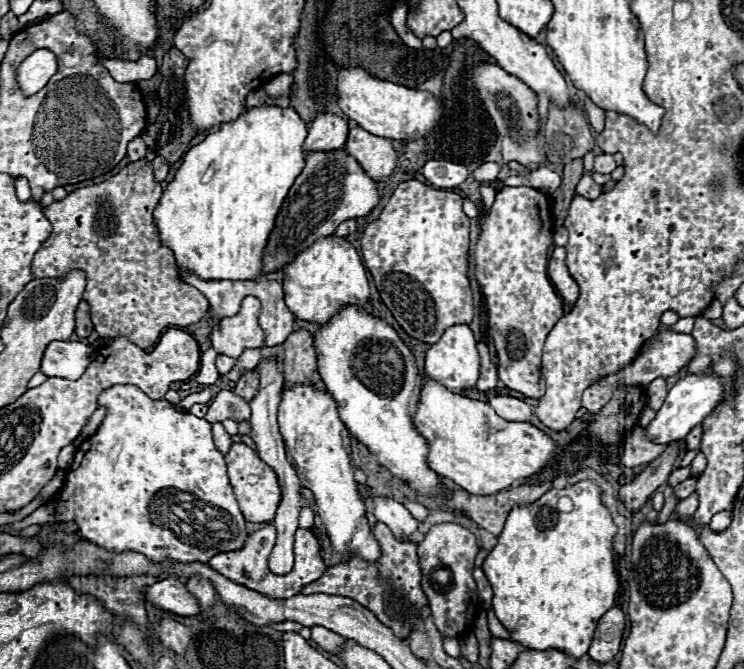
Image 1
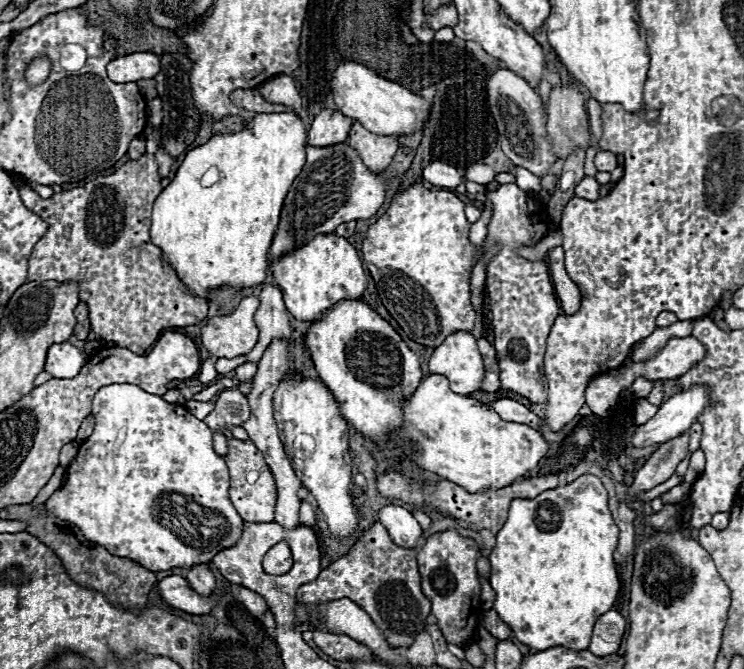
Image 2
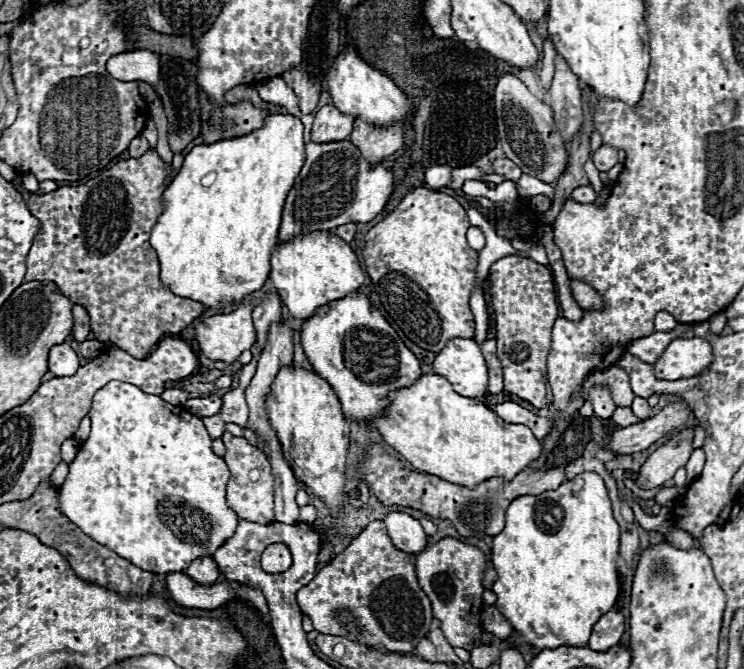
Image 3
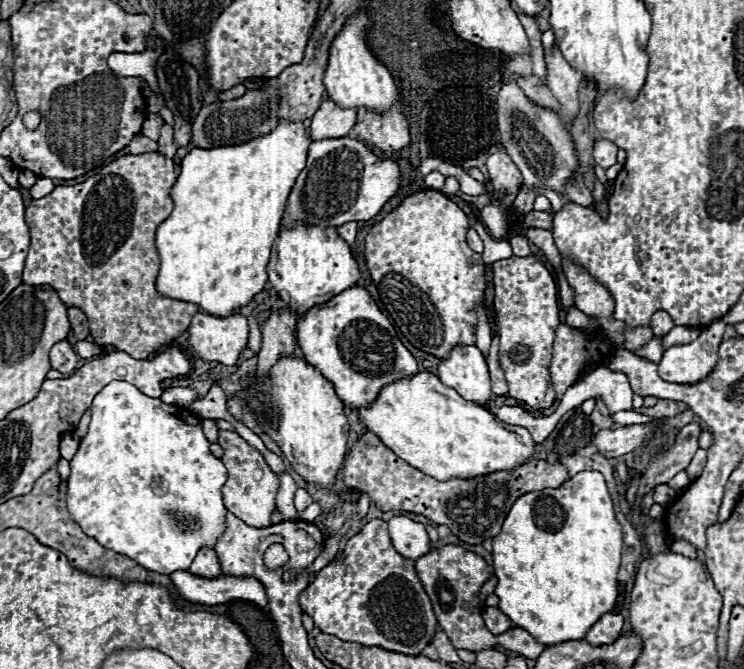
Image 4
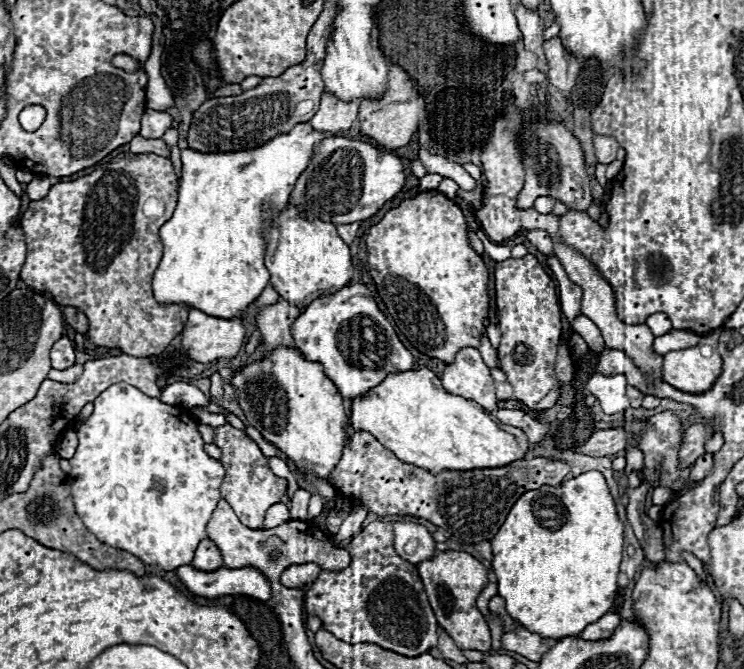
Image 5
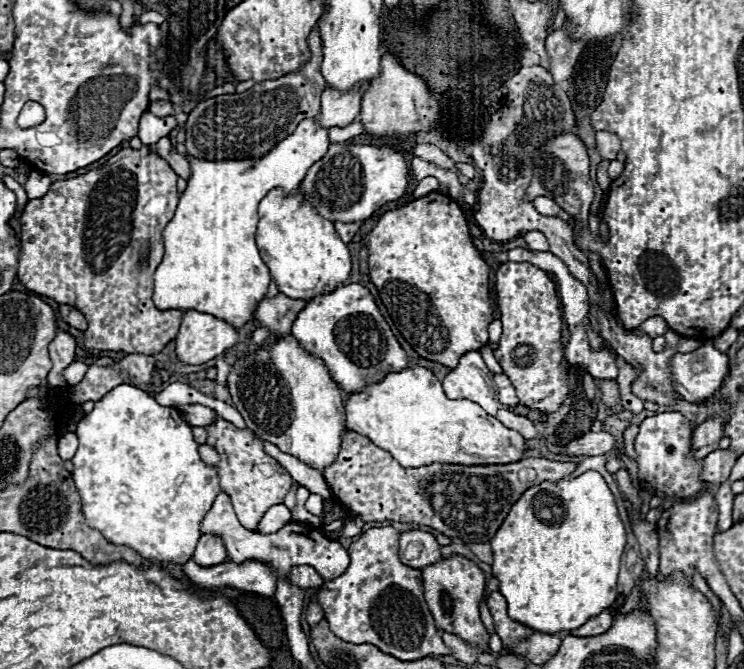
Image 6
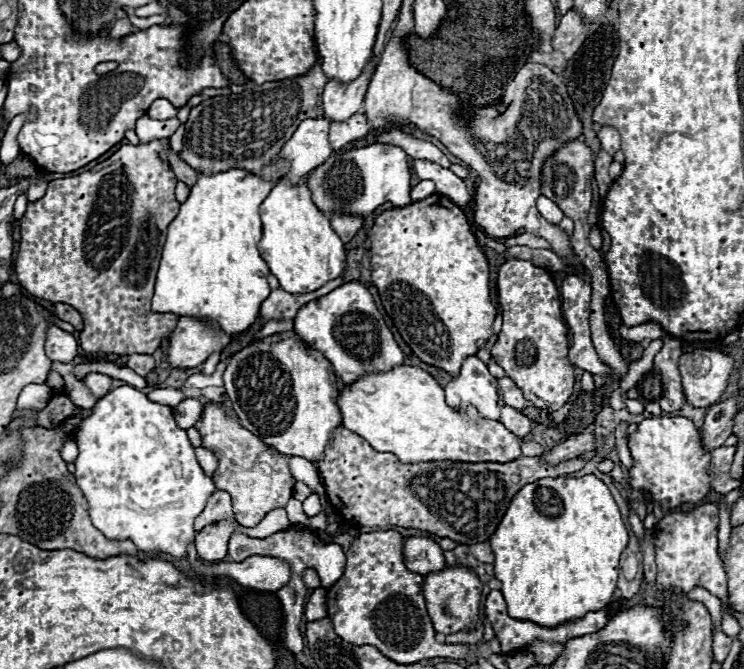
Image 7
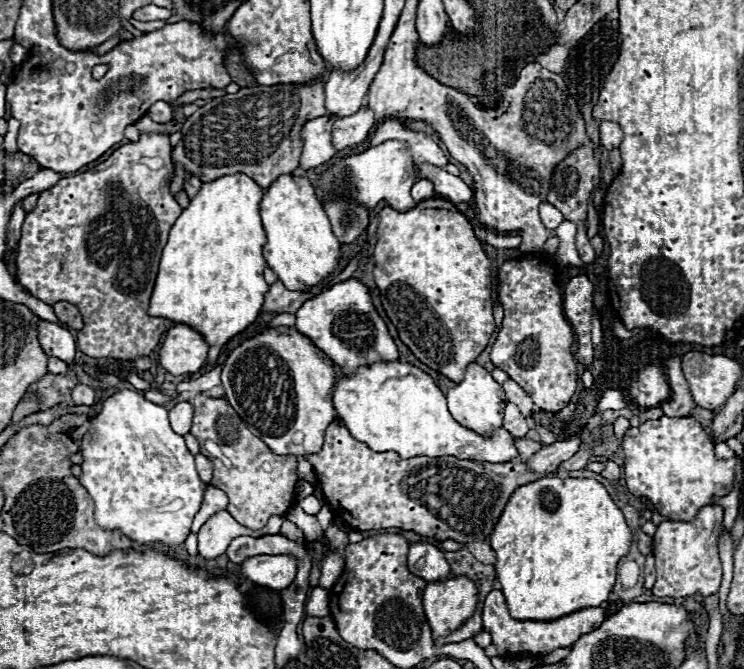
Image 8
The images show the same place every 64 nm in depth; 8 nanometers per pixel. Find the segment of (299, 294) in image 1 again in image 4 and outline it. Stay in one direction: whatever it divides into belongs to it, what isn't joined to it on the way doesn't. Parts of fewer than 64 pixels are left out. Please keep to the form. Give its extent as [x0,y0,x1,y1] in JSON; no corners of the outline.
[268,224,360,314]

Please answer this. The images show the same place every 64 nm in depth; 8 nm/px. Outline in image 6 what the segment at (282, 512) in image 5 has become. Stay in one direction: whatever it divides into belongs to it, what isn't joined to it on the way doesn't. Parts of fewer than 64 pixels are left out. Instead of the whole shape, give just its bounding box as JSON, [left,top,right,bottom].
[258,504,292,534]

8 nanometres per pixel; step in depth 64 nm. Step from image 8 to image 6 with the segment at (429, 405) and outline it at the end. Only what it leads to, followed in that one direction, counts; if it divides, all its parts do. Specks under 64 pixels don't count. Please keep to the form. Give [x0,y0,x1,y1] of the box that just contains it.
[344,368,526,468]

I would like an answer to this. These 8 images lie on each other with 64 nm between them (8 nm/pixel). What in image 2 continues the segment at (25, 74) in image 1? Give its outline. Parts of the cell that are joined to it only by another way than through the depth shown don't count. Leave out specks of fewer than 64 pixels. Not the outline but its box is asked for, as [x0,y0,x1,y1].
[26,66,50,84]

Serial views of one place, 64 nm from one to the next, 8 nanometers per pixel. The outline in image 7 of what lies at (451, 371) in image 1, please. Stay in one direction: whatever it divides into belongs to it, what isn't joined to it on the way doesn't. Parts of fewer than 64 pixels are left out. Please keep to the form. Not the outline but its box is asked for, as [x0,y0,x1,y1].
[446,356,502,420]

